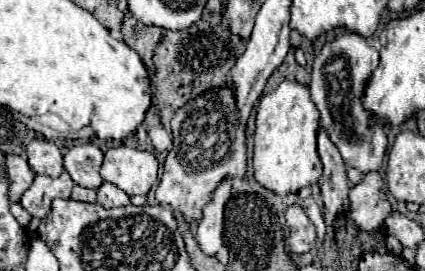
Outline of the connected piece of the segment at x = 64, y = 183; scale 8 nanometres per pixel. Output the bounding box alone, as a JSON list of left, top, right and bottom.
[20,171,72,219]

